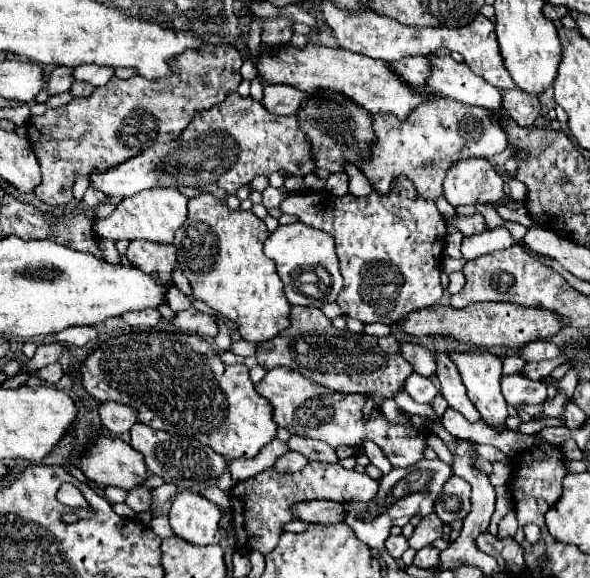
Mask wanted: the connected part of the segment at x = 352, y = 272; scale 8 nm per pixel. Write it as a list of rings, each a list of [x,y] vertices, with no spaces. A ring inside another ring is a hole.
[[[397,177],[391,183],[389,193],[371,191],[367,197],[355,197],[351,193],[343,197],[335,197],[327,191],[305,191],[287,195],[281,203],[281,211],[295,215],[301,223],[311,225],[315,229],[327,231],[335,239],[335,251],[339,257],[339,269],[345,279],[345,285],[337,297],[339,307],[345,311],[347,317],[353,317],[361,323],[387,323],[393,325],[399,319],[407,317],[411,311],[419,311],[423,307],[435,305],[441,295],[443,287],[439,283],[441,273],[441,251],[445,245],[447,223],[437,211],[433,201],[423,199],[415,185],[407,181],[407,177]]]

